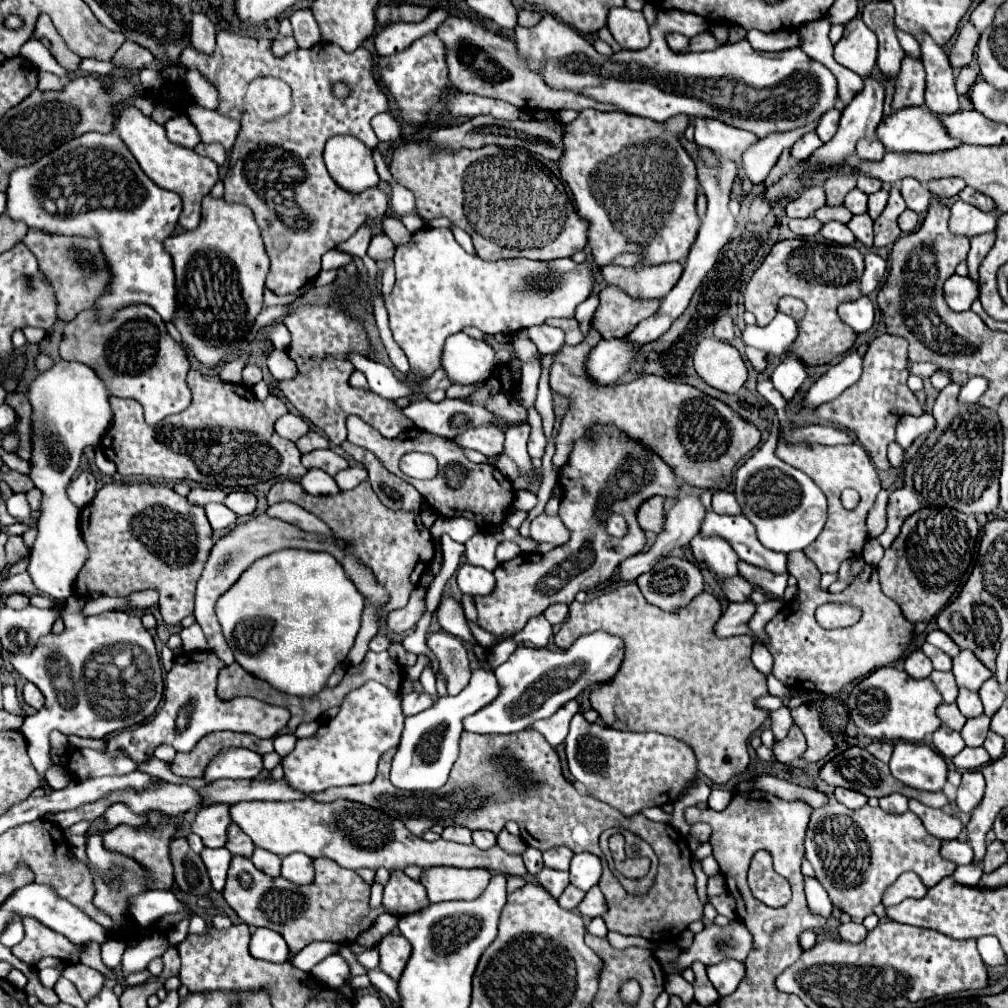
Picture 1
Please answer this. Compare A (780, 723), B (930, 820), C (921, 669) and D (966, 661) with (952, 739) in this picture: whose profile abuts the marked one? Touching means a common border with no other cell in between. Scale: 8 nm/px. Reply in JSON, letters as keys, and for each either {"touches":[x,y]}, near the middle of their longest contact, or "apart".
{"A":"apart","B":"apart","C":"apart","D":"apart"}

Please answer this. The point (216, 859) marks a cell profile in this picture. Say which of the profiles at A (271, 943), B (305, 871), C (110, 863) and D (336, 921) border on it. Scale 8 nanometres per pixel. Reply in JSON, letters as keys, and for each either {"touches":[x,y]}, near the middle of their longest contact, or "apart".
{"A":"apart","B":"apart","C":"apart","D":{"touches":[226,875]}}

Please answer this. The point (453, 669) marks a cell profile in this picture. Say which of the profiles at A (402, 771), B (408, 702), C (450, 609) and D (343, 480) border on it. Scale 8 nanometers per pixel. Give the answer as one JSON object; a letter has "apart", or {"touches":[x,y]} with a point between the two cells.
{"A":{"touches":[463,687]},"B":"apart","C":{"touches":[454,635]},"D":"apart"}

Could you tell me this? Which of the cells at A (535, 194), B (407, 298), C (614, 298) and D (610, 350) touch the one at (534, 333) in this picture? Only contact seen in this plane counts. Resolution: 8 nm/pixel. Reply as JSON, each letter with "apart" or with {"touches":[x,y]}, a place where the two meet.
{"A":"apart","B":{"touches":[535,325]},"C":"apart","D":"apart"}

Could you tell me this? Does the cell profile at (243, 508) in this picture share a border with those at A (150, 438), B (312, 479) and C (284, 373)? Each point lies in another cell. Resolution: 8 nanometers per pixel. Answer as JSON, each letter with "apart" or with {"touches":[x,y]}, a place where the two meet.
{"A":{"touches":[236,487]},"B":"apart","C":"apart"}

